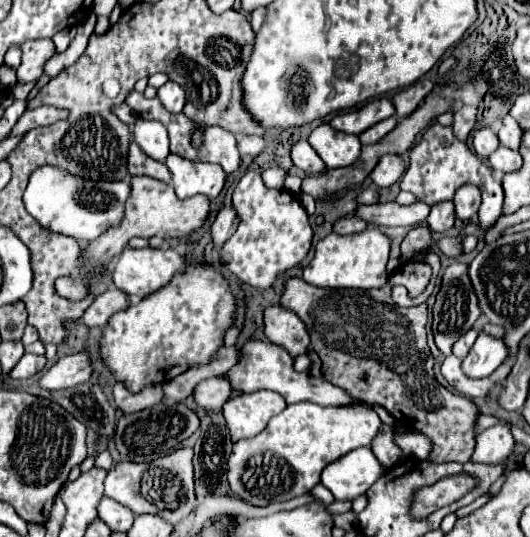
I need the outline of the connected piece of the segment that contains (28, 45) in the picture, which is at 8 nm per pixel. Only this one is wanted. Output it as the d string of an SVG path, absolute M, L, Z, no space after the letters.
M50 38L28 40L22 46L22 64L16 70L20 82L36 80L44 74L44 64L54 56L54 42Z

